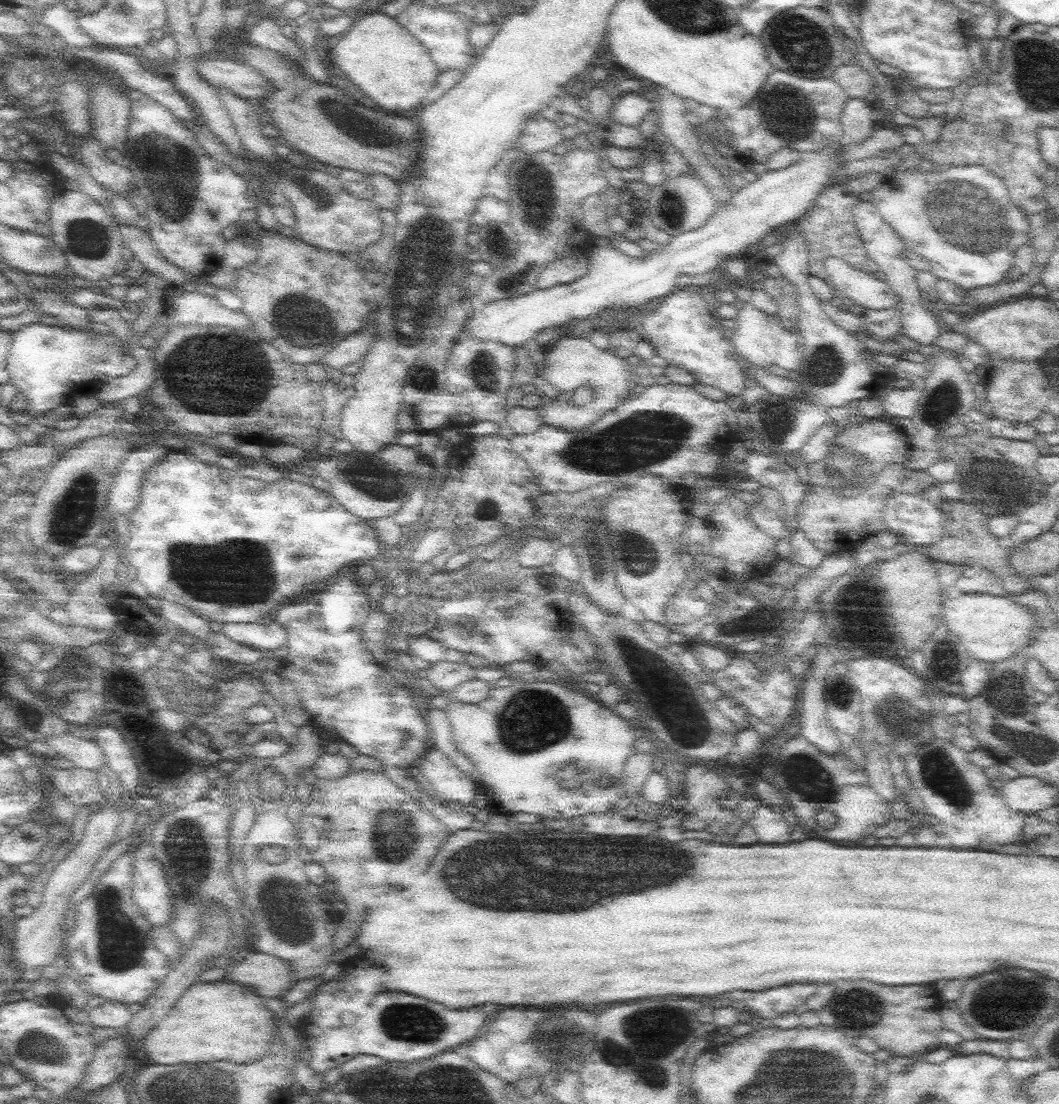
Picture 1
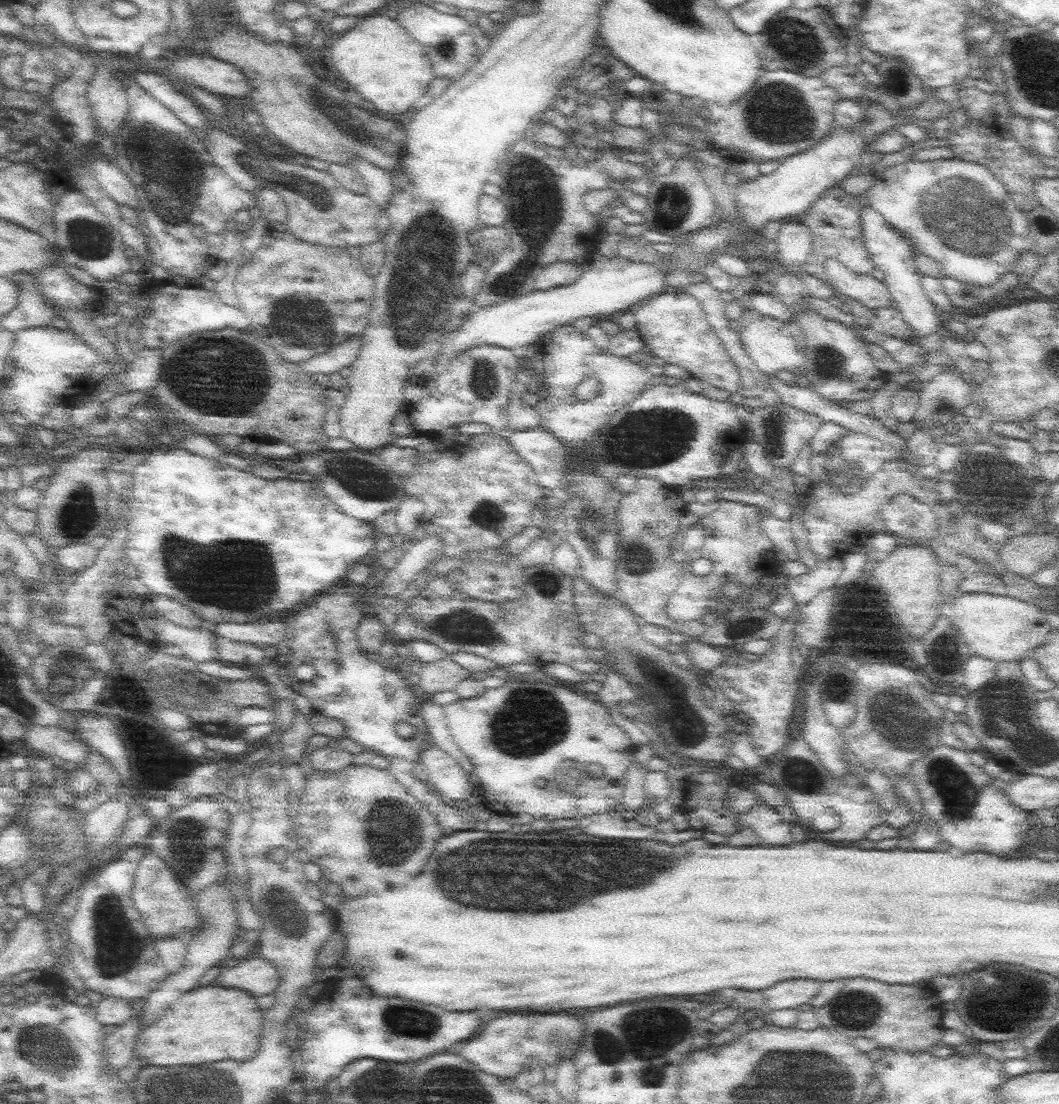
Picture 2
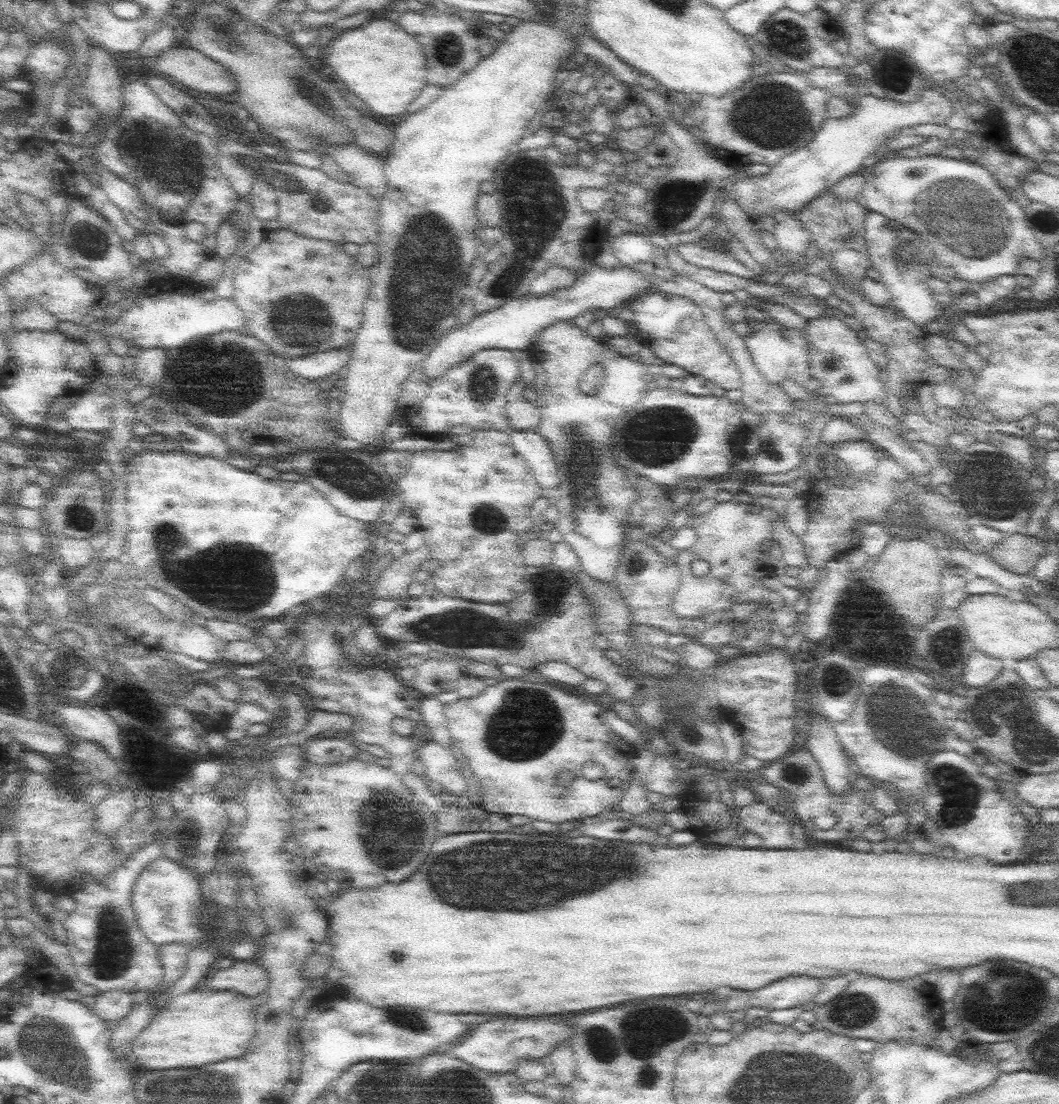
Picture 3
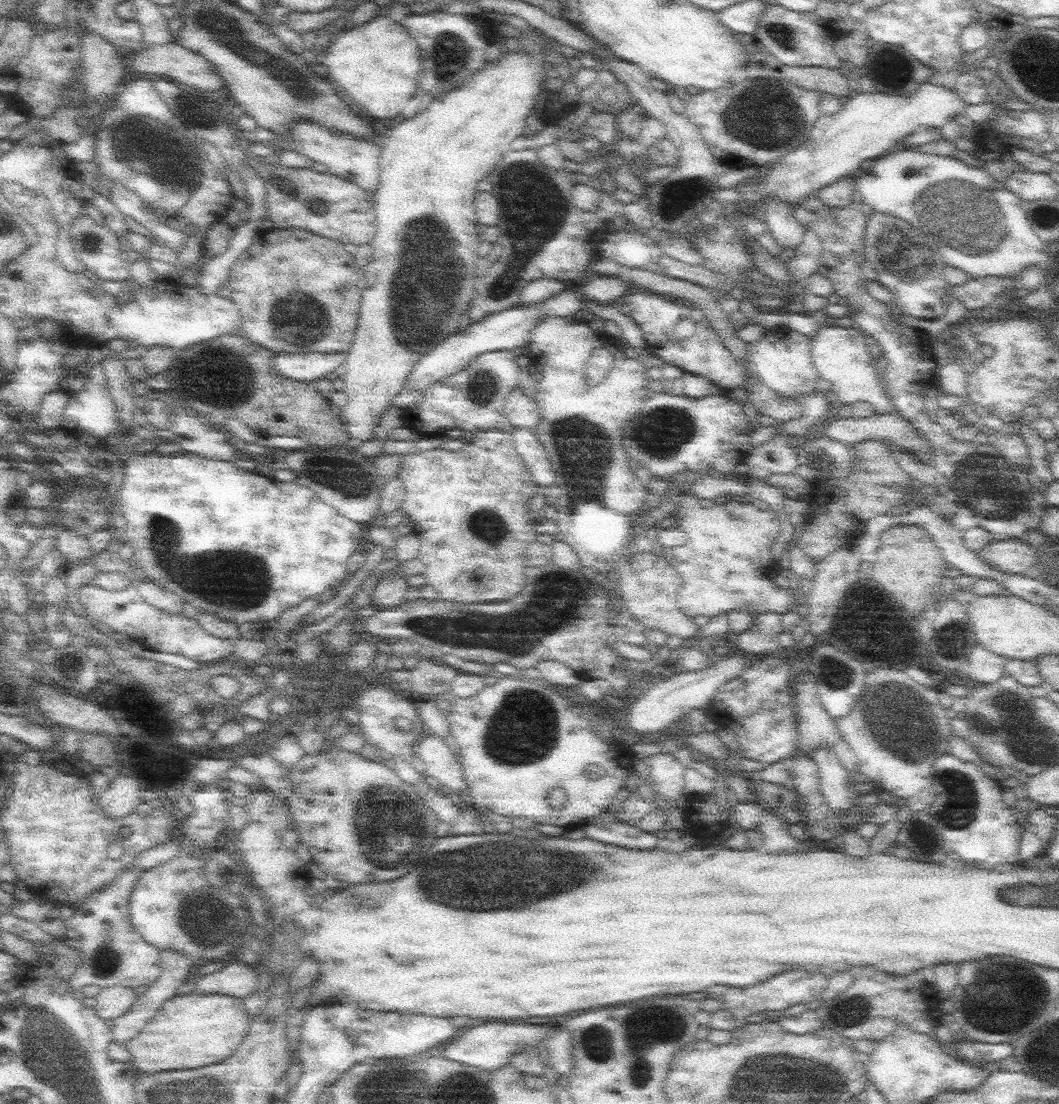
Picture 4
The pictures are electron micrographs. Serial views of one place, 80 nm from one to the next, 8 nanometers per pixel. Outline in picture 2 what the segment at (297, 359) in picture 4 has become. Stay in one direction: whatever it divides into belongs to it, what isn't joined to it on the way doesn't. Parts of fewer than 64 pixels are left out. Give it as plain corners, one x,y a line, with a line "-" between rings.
362,335
351,336
328,352
323,352
310,360
301,362
300,366
302,366
302,370
306,370
310,374
316,374
316,372
322,374
340,373
343,368
350,367
358,358
362,343

